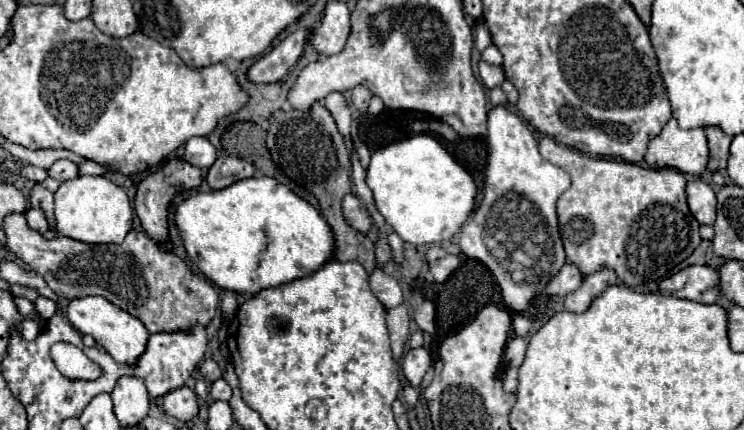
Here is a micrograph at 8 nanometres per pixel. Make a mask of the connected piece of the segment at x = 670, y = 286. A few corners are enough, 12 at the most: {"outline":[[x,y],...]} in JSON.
{"outline":[[686,266],[660,282],[660,294],[712,304],[718,272]]}

